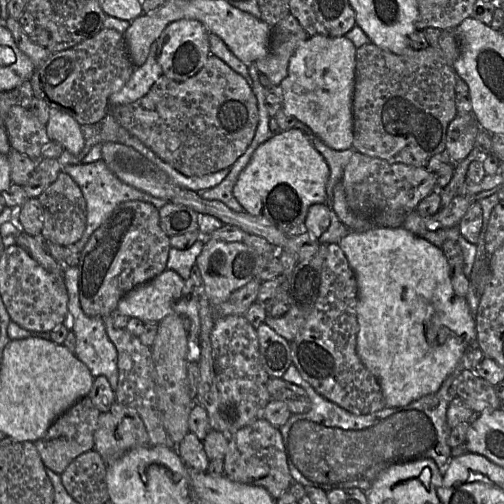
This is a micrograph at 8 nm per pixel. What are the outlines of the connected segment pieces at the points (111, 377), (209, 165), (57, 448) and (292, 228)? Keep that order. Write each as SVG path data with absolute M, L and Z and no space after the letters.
M81 308L78 318L75 314L74 317L71 315L70 318L69 330L72 330L76 337L76 348L74 354L87 366L94 378L105 376L109 381L112 390L115 392L118 384L117 350L106 333L102 316L87 316Z
M211 54L193 77L177 82L162 74L144 97L130 104L110 106L109 113L159 158L189 177L230 168L251 144L259 122L257 99L246 80Z
M84 397L60 415L47 432L34 445L45 467L57 474L63 473L67 466L79 455L94 450L94 433L101 412L92 404L90 398Z
M299 129L274 134L253 153L239 174L233 195L252 216L269 220L288 237L307 231L304 222L313 204L325 204L330 169L324 157Z

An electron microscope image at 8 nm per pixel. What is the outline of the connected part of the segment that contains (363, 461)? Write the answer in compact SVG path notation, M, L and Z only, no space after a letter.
M467 352L437 392L423 396L405 406L385 407L371 414L356 415L317 393L292 363L283 374L282 379L303 388L311 401L309 411L292 414L288 421L278 428L283 438L287 464L293 481L301 483L303 486L321 488L325 492L336 488L353 487L365 492L370 489L374 479L382 471L394 464L431 458L438 467L443 467L451 460L452 449L447 441L451 431L447 423L447 409L452 399L449 395L449 388L466 368L468 368Z

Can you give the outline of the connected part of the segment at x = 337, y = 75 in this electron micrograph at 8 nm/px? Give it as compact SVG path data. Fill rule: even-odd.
M316 35L302 42L290 58L288 74L278 86L282 109L306 124L324 144L334 150L347 150L353 144L353 95L355 88L356 48L345 36Z

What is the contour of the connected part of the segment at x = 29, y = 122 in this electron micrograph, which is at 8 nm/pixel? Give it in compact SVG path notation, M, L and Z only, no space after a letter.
M18 105L11 107L3 124L12 149L33 160L42 158L42 147L50 139L46 125L29 108Z

